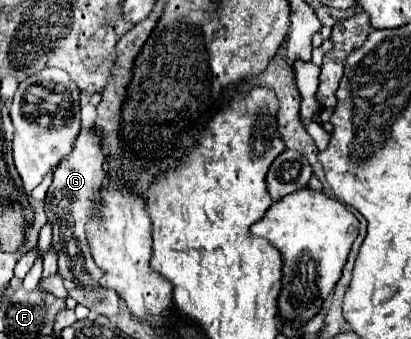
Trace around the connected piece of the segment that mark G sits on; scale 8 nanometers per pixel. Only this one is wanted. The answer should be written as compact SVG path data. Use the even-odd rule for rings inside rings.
M98 128L80 130L80 134L74 140L72 152L68 154L66 160L62 160L56 166L54 182L46 194L46 214L54 226L52 244L58 252L58 274L68 284L78 288L98 286L98 278L102 278L102 272L98 270L98 266L94 266L94 260L90 258L90 248L86 246L86 230L84 230L84 224L88 222L88 214L94 206L96 192L106 176L102 168L104 154L100 142L102 142L102 132Z

